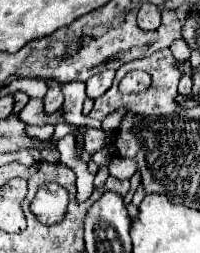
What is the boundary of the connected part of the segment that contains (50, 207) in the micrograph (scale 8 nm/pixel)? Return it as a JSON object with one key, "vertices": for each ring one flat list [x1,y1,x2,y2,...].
{"vertices":[[45,183,29,203,29,211,45,225,55,225,65,219,69,195,61,183]]}

